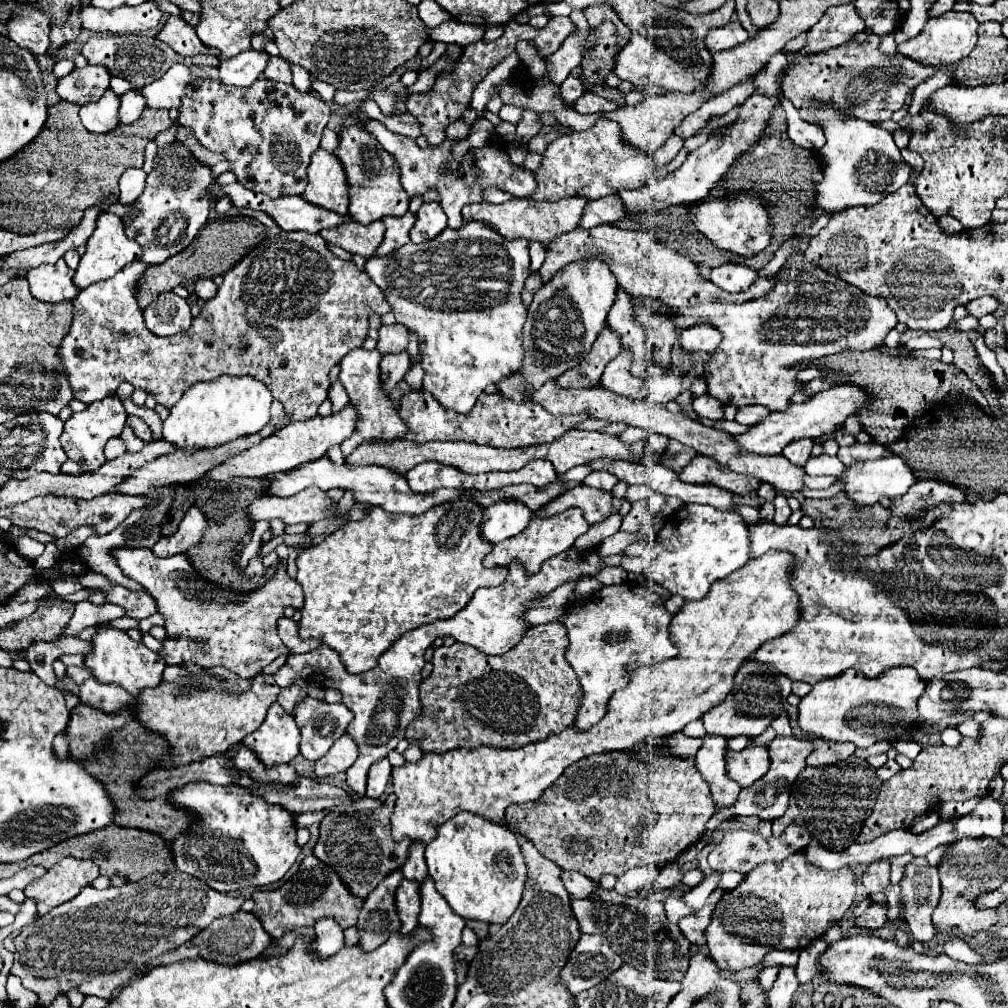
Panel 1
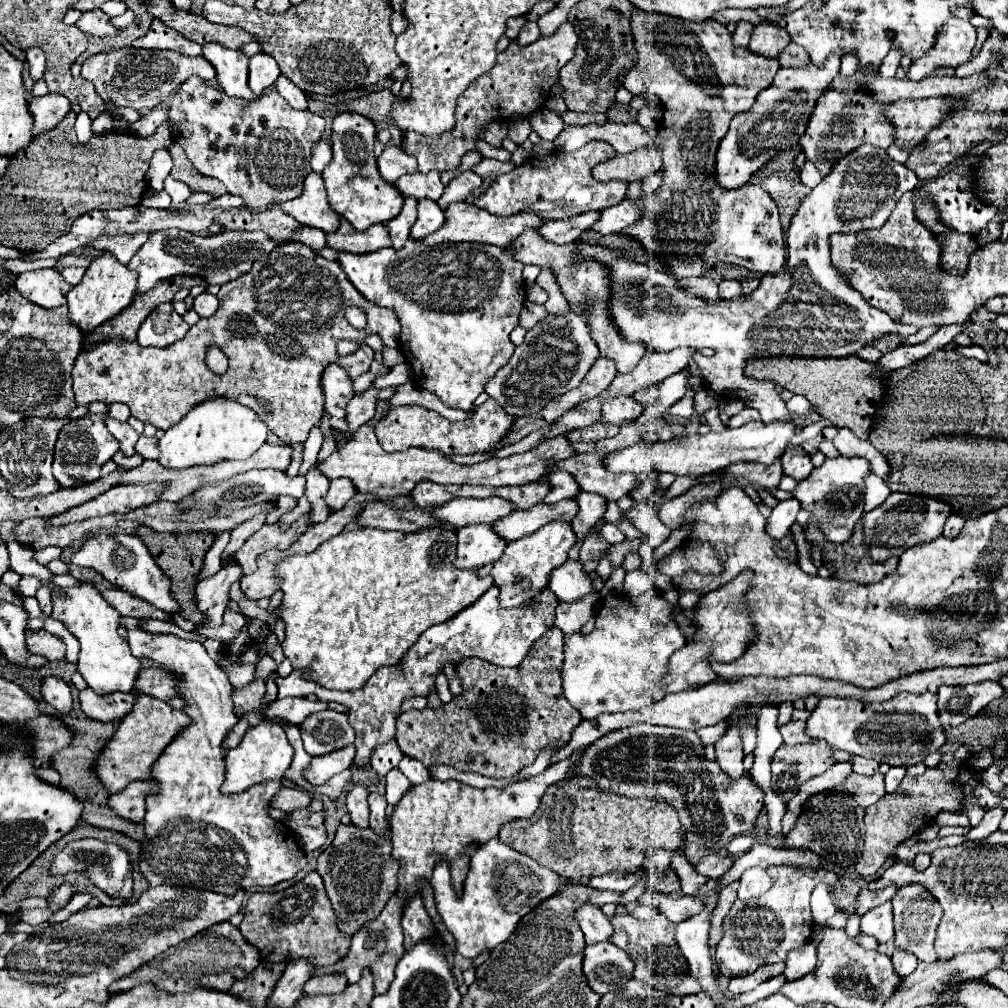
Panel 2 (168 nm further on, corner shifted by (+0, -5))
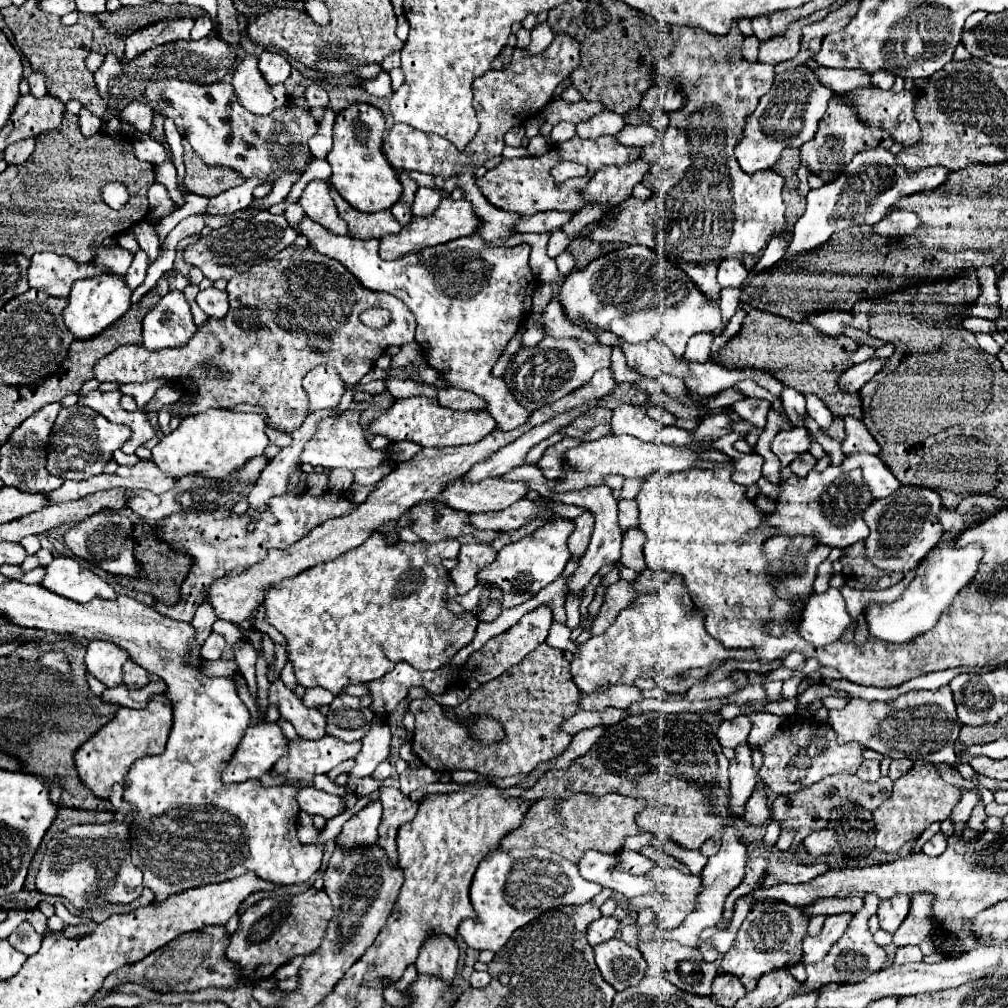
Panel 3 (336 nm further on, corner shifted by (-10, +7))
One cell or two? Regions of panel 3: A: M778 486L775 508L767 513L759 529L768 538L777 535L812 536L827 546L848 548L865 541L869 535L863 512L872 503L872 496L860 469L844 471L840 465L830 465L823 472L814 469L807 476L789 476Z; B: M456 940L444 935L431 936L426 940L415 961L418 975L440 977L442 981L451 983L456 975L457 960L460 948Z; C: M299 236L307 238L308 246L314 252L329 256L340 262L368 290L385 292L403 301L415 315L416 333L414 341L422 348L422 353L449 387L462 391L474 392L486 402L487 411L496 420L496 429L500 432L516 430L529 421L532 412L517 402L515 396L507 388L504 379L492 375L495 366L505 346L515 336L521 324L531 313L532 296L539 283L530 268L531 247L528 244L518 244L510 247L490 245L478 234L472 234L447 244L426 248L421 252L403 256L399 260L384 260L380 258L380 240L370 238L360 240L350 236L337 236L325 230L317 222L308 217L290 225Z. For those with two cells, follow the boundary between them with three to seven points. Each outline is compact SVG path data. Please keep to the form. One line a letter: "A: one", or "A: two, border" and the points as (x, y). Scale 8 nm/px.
A: one
B: one
C: one

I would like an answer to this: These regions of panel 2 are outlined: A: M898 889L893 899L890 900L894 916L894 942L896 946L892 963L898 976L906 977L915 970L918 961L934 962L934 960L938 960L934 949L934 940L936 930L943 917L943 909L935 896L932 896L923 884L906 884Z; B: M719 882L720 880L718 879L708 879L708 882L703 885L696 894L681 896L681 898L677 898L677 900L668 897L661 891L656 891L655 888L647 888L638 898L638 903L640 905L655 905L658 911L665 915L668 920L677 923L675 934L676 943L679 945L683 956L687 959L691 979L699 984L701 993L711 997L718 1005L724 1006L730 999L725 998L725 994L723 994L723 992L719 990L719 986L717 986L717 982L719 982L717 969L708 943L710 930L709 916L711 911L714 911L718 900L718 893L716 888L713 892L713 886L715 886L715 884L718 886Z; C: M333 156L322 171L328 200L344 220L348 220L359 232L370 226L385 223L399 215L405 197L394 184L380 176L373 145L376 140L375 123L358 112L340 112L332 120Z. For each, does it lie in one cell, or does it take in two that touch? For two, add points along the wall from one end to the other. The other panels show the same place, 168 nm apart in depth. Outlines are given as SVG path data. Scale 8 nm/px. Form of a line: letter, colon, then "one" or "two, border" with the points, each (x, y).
A: two, border (896, 947), (898, 946), (909, 951), (918, 960)
B: two, border (693, 895), (701, 902), (700, 910), (677, 923)
C: one

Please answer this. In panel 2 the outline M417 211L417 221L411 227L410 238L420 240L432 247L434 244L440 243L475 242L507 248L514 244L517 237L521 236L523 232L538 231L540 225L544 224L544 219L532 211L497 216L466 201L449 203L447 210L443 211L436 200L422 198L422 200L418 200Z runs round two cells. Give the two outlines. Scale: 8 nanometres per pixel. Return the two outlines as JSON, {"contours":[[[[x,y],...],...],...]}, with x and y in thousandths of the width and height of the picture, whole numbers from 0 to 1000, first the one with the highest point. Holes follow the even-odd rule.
{"contours":[[[[426,196],[415,198],[414,209],[414,219],[408,225],[407,236],[420,239],[420,236],[434,230],[439,224],[441,212],[434,199]]],[[[465,200],[445,201],[443,208],[440,208],[440,221],[434,230],[420,236],[420,241],[431,245],[437,241],[471,240],[476,242],[487,242],[492,245],[503,246],[511,241],[513,235],[525,228],[535,228],[540,222],[537,214],[527,210],[514,210],[505,214],[493,214],[485,209]]]]}

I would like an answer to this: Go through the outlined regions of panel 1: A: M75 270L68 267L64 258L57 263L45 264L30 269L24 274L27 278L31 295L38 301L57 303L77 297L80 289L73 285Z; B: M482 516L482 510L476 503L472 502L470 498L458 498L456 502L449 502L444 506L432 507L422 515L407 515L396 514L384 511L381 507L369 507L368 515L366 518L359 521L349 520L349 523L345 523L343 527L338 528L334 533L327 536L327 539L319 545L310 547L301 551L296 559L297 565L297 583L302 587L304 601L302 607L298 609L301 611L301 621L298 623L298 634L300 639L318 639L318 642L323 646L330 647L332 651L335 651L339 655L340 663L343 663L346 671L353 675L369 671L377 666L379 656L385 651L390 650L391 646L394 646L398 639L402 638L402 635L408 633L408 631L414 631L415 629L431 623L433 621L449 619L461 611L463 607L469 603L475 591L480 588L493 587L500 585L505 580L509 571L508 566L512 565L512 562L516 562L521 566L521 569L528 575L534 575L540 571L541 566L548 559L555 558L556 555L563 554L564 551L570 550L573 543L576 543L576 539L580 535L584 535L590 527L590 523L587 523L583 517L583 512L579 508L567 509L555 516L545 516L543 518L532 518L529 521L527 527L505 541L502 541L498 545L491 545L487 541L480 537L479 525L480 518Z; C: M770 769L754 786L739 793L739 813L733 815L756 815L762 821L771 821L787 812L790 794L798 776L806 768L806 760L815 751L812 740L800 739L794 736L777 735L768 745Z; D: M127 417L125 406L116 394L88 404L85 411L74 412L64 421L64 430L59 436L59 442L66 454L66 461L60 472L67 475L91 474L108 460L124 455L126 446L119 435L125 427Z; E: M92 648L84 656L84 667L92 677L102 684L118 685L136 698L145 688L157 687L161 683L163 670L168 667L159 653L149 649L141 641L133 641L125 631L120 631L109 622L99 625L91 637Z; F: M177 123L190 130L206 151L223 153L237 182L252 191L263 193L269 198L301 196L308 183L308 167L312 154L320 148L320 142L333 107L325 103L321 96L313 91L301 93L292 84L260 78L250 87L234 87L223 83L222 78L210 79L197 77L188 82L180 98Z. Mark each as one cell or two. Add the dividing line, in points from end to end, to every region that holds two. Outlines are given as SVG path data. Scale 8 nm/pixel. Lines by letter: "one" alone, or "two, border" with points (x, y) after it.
A: one
B: two, border (493, 546), (482, 559), (482, 563), (486, 567), (507, 566)
C: one
D: two, border (118, 438), (113, 437), (103, 447), (103, 453), (108, 459)
E: one
F: one

